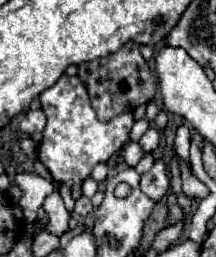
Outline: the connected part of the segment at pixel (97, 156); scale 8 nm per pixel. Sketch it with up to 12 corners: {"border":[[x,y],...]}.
{"border":[[63,75],[39,95],[37,159],[81,185],[129,141],[133,113],[99,121],[87,87]]}

